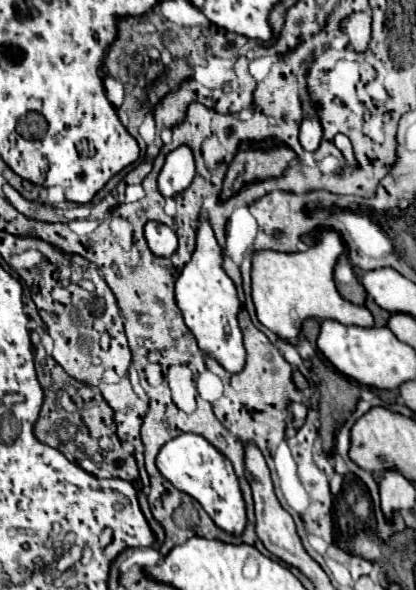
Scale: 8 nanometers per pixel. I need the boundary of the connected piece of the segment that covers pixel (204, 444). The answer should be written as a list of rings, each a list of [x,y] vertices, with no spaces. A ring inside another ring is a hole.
[[[182,434],[166,442],[156,458],[156,466],[166,480],[170,480],[178,490],[196,498],[218,528],[234,536],[242,536],[246,528],[246,502],[238,484],[238,476],[230,466],[230,460],[220,454],[206,438],[198,434]]]

